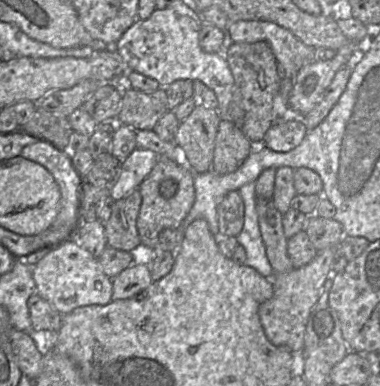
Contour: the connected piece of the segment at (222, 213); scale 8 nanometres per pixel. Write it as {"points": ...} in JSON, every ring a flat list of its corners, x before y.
{"points":[[238,191,229,192,217,207,219,236,238,236,244,225,244,202]]}

